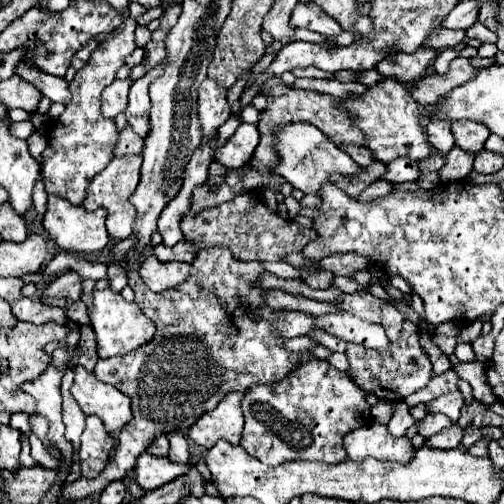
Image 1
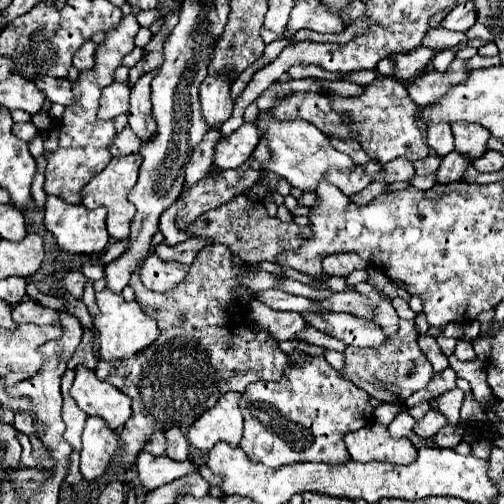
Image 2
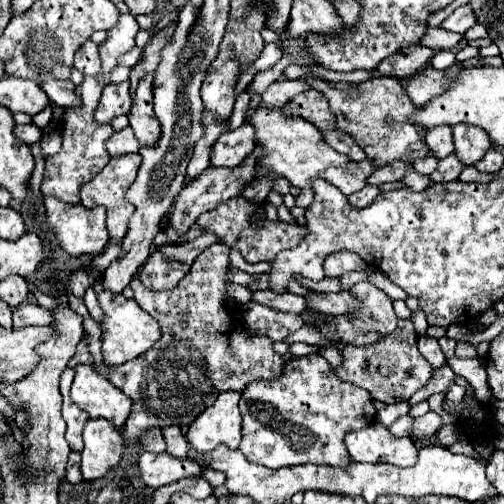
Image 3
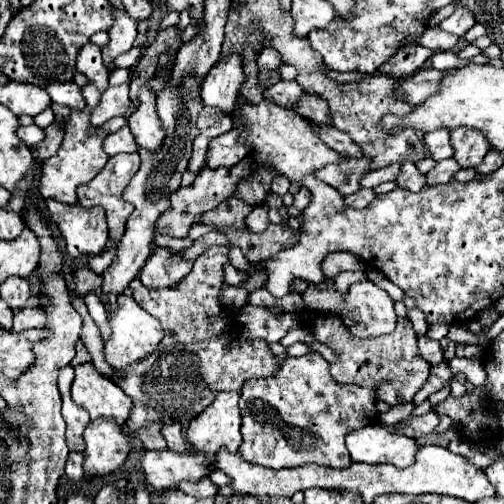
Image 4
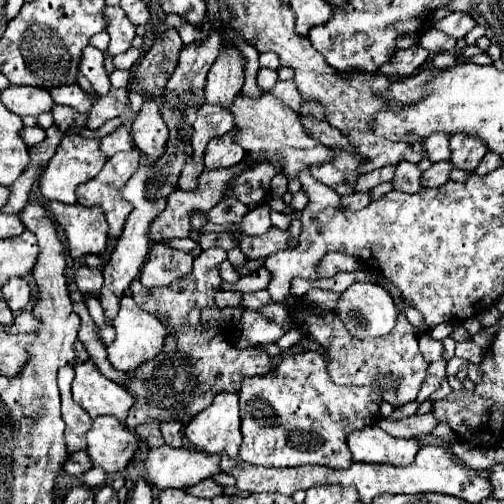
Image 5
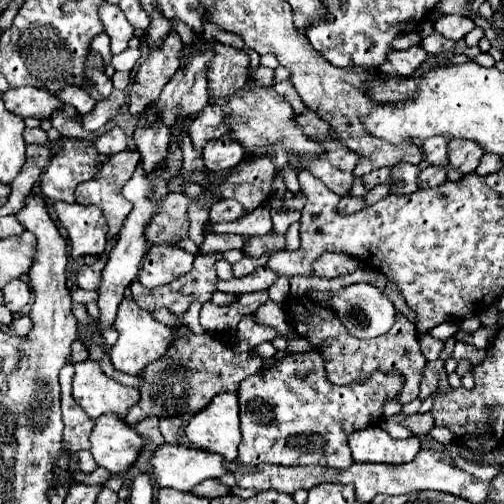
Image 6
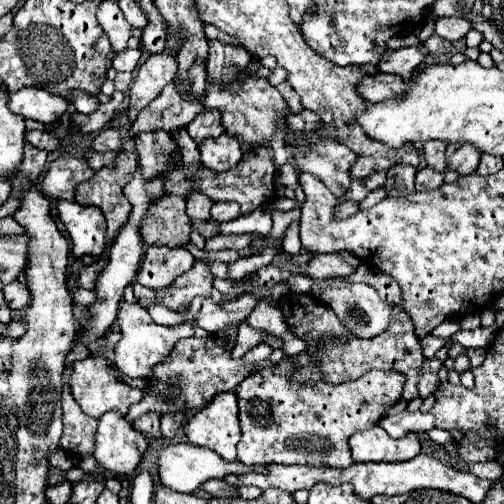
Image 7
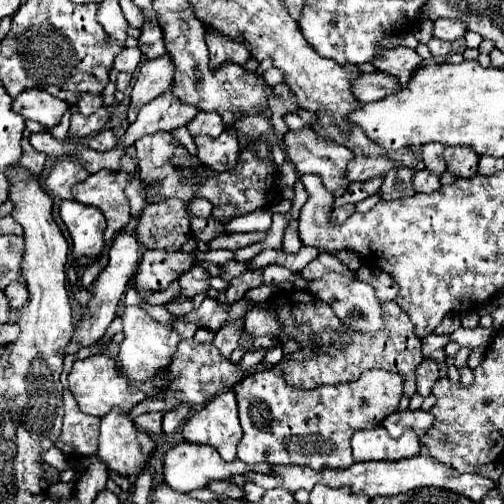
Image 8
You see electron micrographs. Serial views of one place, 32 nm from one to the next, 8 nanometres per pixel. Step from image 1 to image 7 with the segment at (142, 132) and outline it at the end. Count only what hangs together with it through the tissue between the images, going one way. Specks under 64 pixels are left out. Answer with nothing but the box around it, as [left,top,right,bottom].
[136,130,276,214]

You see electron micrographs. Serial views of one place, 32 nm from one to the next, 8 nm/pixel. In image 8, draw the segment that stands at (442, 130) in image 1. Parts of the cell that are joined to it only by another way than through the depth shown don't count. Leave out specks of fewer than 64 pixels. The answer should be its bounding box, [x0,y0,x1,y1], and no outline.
[422,142,446,176]

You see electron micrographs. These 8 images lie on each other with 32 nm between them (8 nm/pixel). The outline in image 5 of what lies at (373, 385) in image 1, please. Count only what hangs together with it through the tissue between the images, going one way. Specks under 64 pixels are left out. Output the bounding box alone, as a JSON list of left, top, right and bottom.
[288,300,428,406]

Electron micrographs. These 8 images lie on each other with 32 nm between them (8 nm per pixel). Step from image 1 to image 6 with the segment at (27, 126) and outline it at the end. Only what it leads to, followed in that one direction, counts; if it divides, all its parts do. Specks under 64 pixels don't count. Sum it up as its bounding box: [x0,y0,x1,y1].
[24,128,50,146]

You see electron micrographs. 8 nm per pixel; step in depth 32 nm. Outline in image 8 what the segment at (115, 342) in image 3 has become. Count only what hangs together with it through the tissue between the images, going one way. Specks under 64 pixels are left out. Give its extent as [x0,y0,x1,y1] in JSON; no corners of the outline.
[118,306,198,382]

